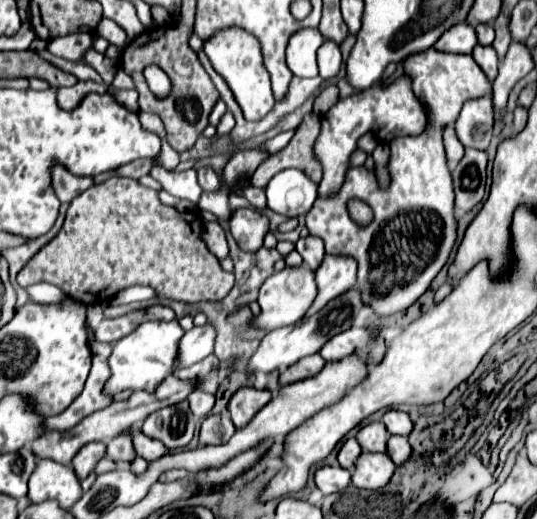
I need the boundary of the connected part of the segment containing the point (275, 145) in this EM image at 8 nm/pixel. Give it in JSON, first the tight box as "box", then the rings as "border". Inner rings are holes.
{"box":[261,129,295,151],"border":[[[291,129],[291,131],[285,131],[285,133],[279,133],[277,137],[273,137],[273,139],[269,139],[269,141],[265,141],[263,145],[261,145],[261,149],[265,149],[265,151],[281,151],[289,141],[291,141],[291,137],[295,135],[295,129]]]}

